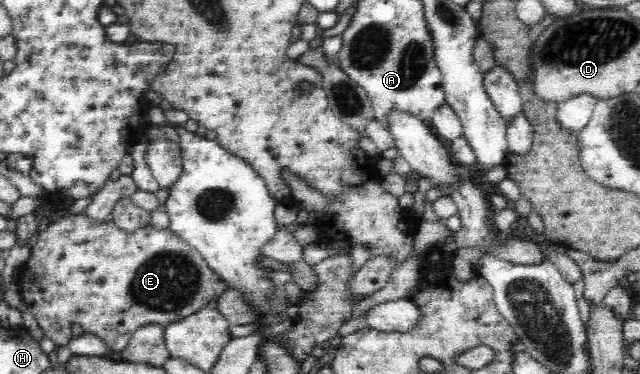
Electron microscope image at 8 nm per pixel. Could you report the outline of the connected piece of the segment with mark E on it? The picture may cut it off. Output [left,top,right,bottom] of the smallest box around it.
[18,213,219,352]

